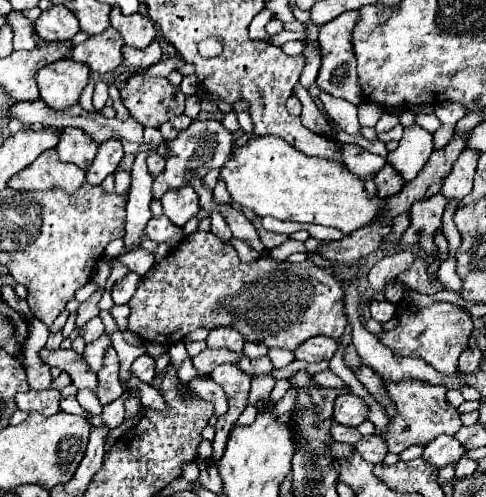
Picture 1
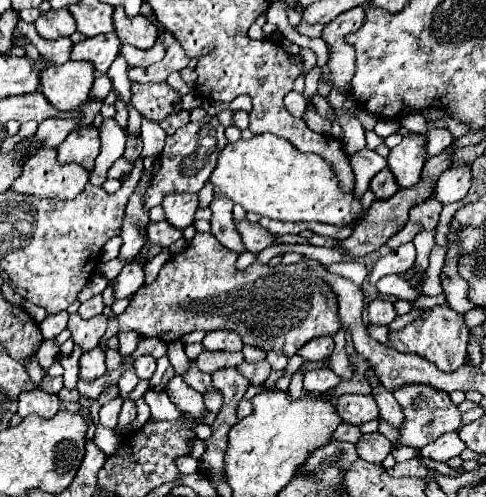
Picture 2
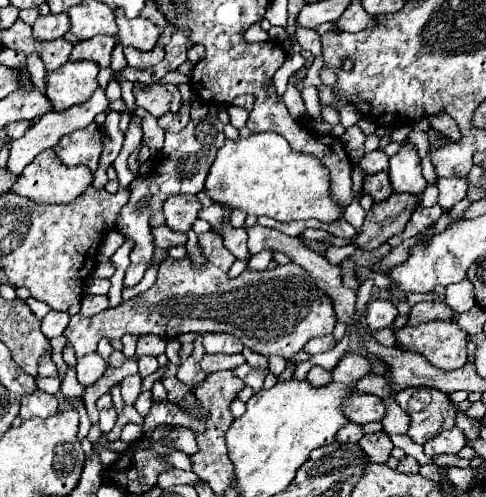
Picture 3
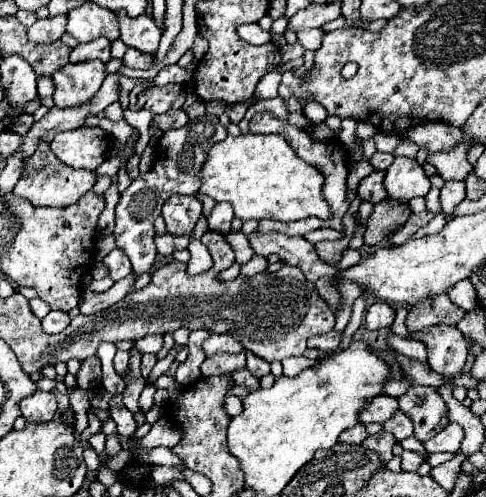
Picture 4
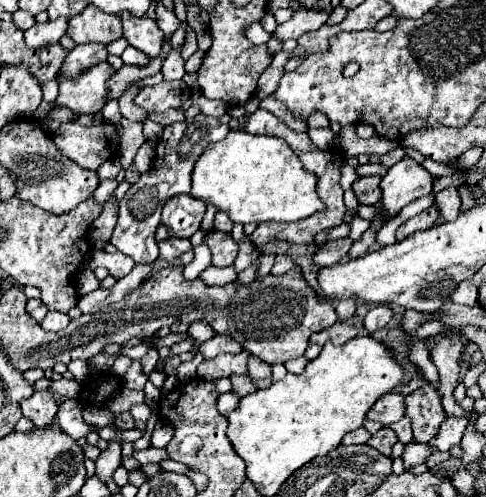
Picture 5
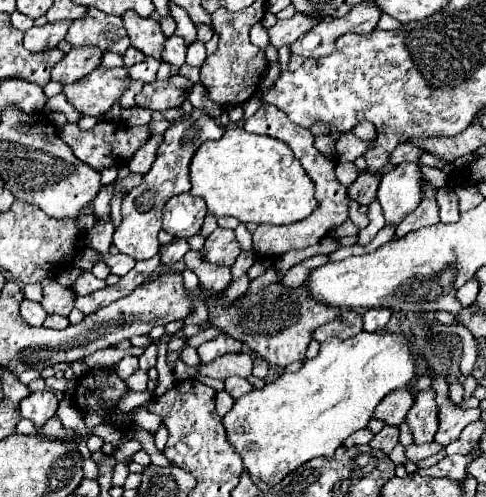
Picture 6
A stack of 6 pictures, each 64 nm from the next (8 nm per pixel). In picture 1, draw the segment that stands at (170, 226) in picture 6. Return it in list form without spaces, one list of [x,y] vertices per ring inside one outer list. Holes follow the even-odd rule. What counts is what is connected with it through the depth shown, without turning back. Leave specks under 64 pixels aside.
[[[184,186],[184,188],[178,188],[178,190],[170,190],[160,200],[162,200],[162,206],[164,206],[164,214],[176,226],[184,226],[200,210],[198,196],[196,196],[196,192],[190,186]]]

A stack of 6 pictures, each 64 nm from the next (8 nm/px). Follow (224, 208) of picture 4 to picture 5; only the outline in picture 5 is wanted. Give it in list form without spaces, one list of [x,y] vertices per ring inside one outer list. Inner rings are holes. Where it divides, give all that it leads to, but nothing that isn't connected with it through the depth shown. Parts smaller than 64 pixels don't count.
[[[216,212],[214,216],[214,228],[220,232],[230,232],[234,226],[234,222],[230,220],[230,216],[226,212]]]

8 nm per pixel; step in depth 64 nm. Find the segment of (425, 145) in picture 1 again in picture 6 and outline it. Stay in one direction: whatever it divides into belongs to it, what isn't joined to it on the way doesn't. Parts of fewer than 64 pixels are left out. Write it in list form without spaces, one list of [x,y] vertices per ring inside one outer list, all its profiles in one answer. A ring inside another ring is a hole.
[[[402,162],[382,176],[378,186],[378,202],[382,204],[386,224],[402,222],[420,204],[424,176],[414,162]]]

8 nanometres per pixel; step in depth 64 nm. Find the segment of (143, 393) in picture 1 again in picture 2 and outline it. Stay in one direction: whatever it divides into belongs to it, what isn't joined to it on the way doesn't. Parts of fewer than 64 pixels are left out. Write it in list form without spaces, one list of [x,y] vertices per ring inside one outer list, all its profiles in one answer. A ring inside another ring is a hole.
[[[150,388],[150,390],[146,390],[144,400],[146,400],[146,404],[150,406],[154,420],[176,420],[176,418],[180,418],[178,408],[170,402],[168,394],[164,396],[162,392],[154,392],[154,390]]]

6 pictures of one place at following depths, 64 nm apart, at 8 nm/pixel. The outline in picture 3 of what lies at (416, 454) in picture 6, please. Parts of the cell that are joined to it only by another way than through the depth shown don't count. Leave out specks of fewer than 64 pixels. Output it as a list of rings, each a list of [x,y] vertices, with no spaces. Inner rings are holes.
[[[406,456],[404,460],[400,460],[400,464],[398,464],[396,470],[402,472],[402,474],[416,474],[420,470],[420,464],[412,456]]]

